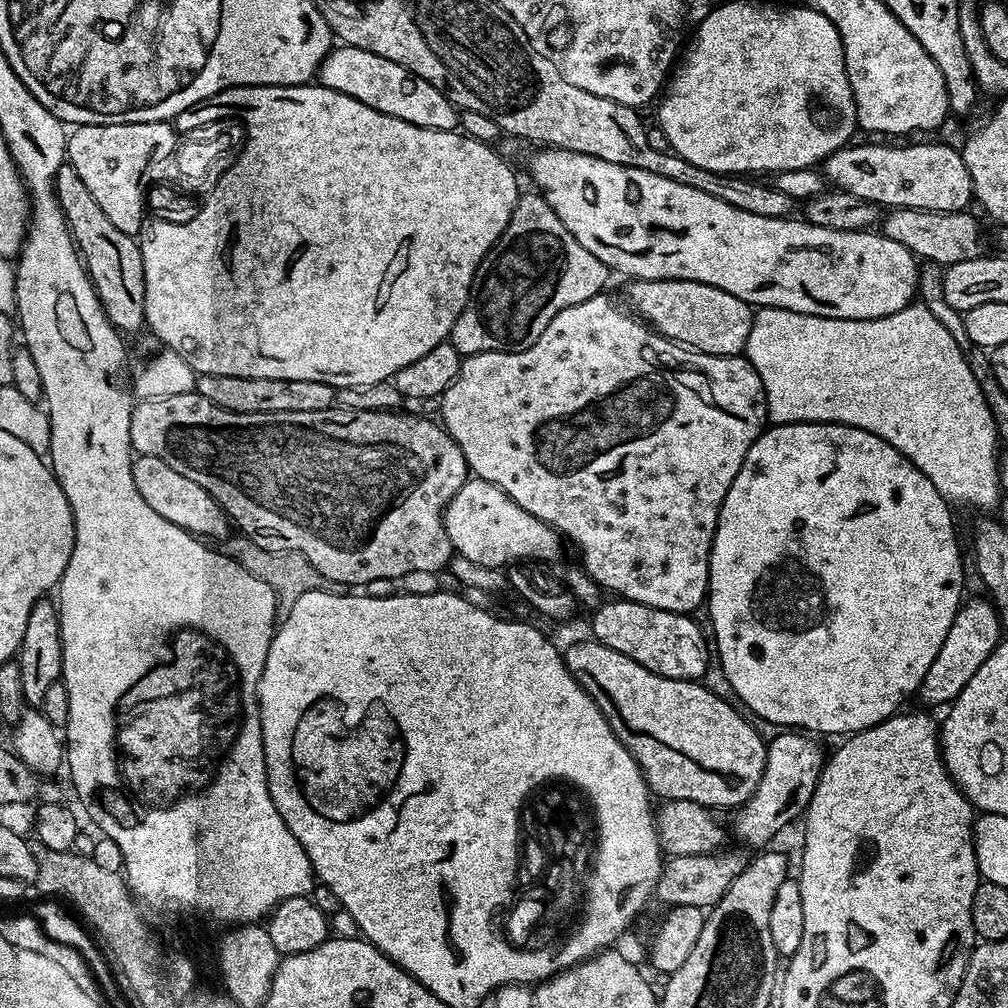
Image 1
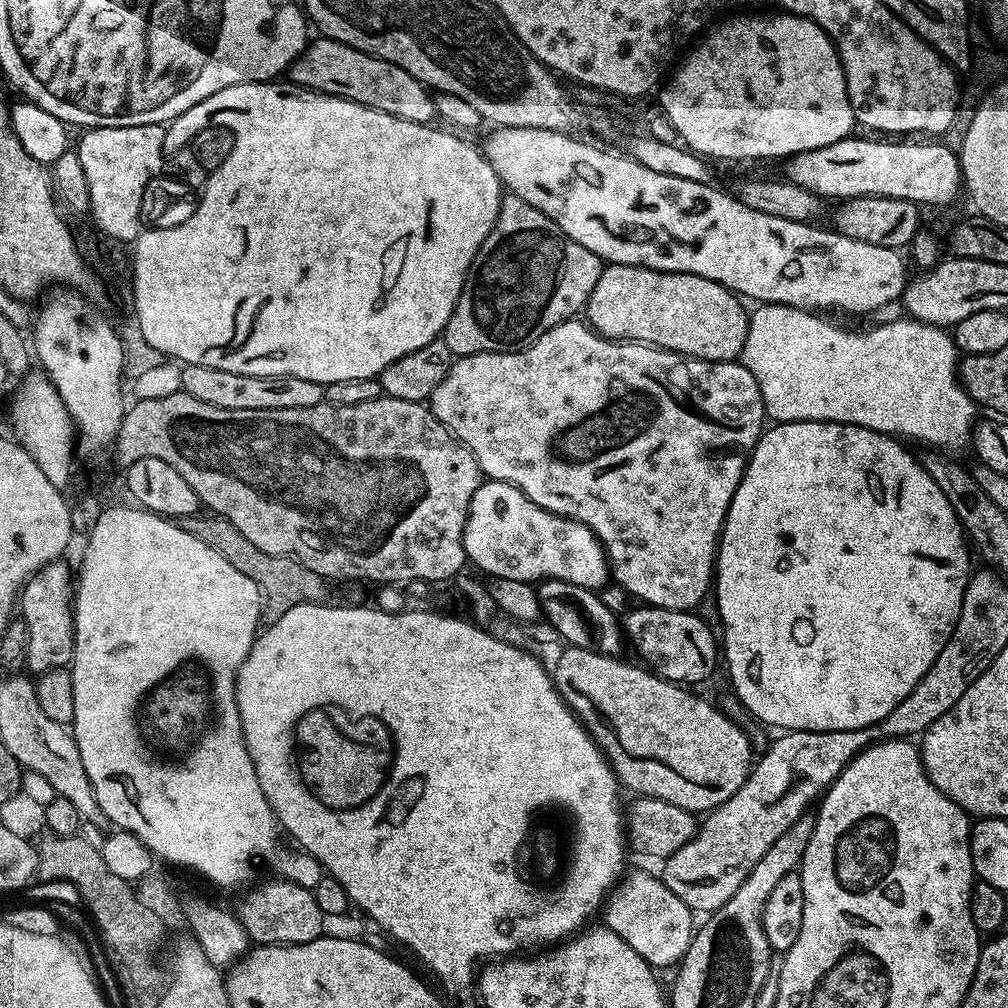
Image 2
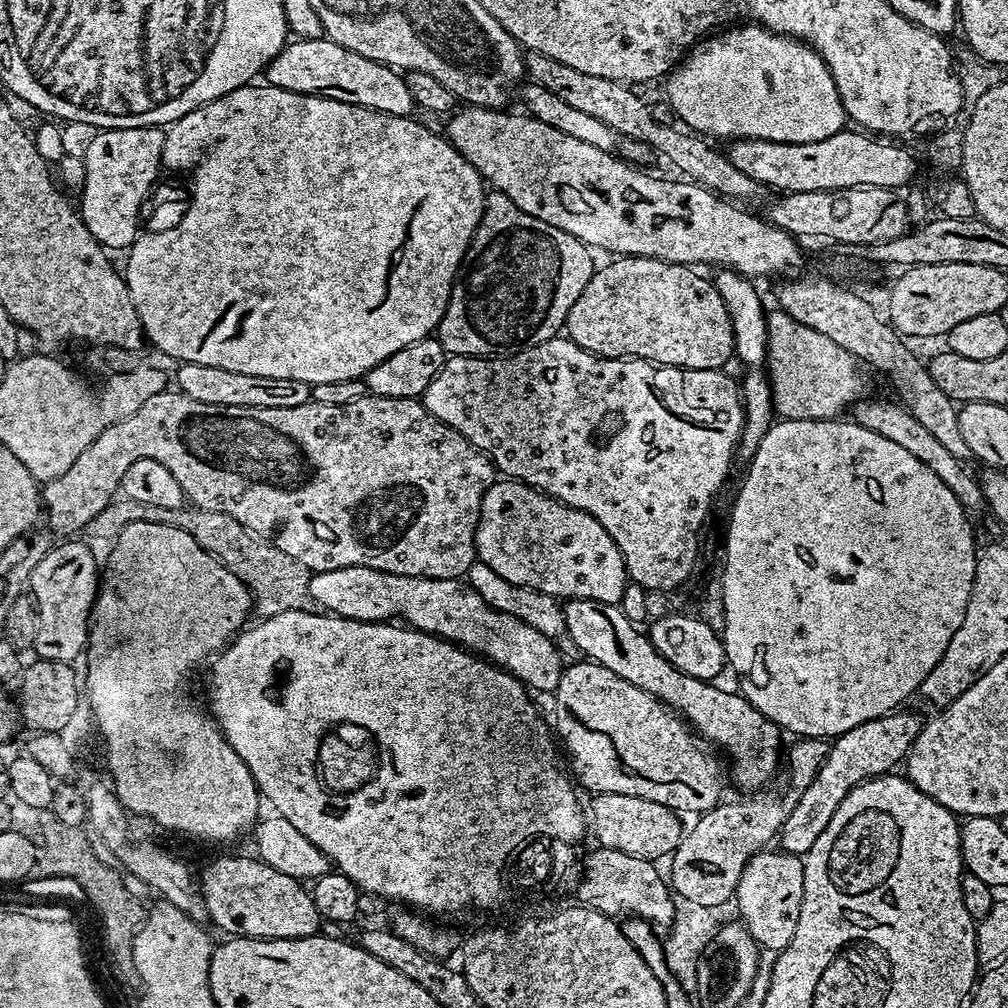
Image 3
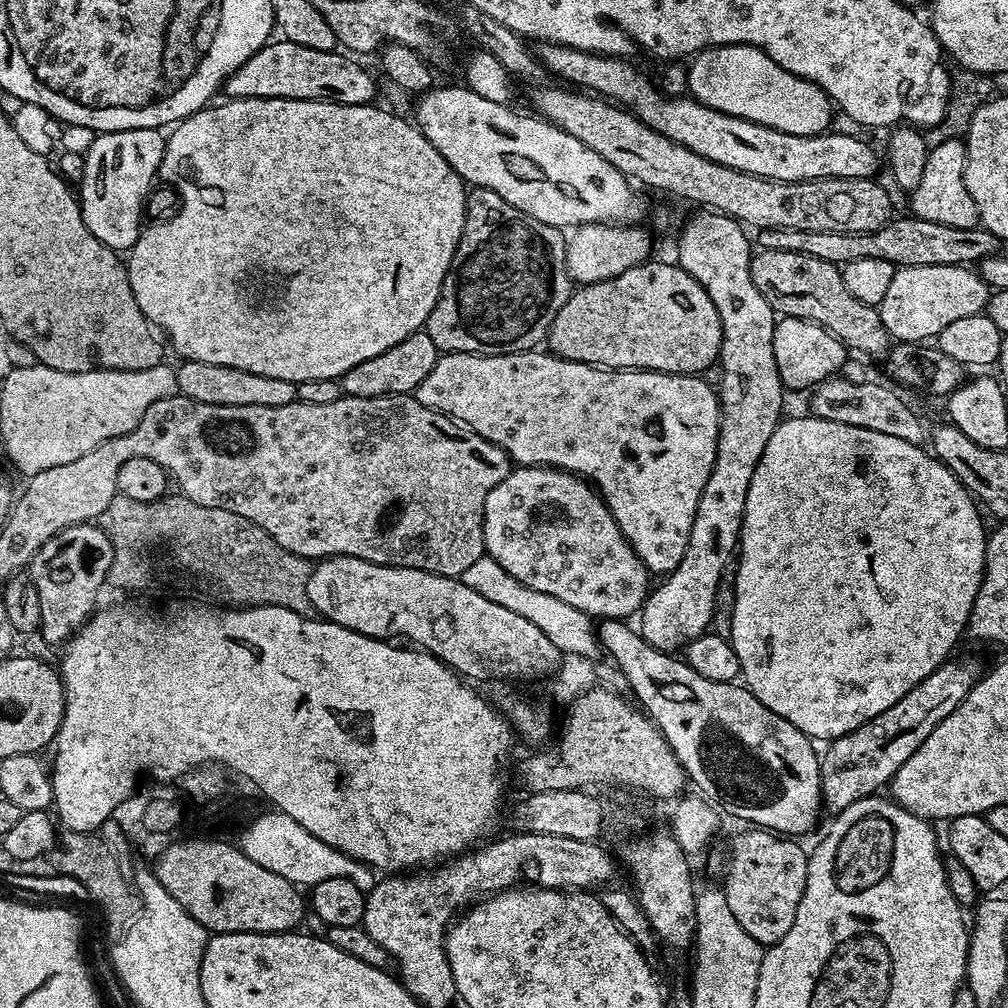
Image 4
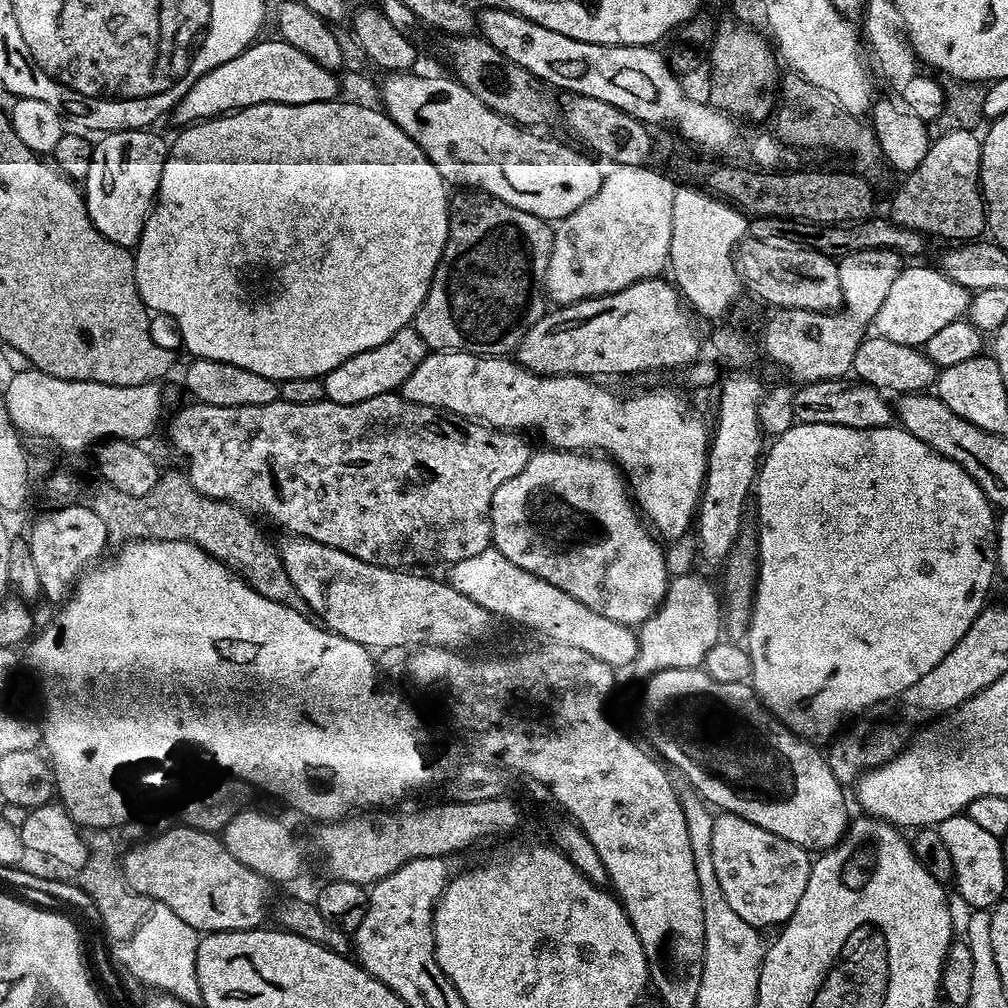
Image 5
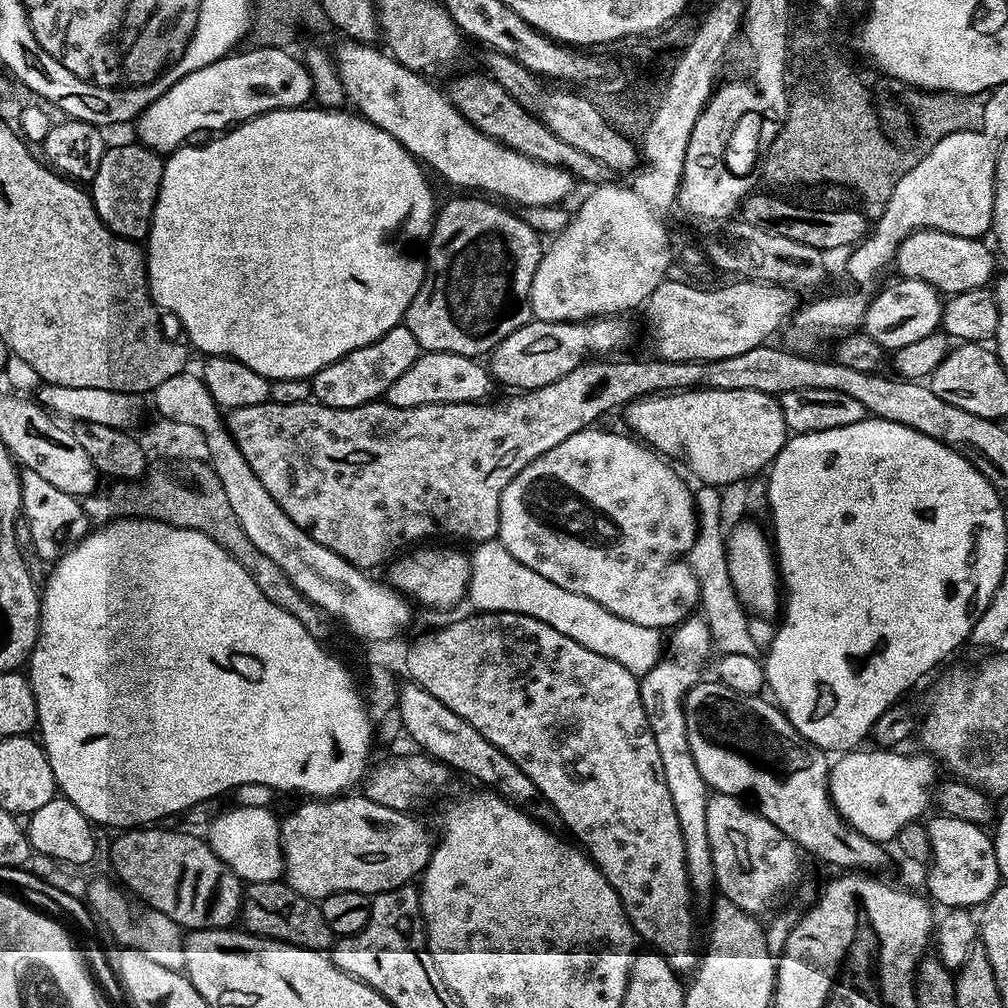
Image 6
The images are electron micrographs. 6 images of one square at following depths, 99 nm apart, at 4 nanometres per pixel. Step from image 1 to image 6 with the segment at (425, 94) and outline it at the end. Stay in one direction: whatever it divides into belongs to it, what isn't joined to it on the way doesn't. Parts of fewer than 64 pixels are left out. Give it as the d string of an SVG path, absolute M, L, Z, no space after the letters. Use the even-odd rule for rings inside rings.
M283 48L236 50L220 60L202 65L198 70L187 72L186 78L175 80L166 94L156 97L154 102L148 104L146 111L140 113L134 124L140 135L137 136L139 143L155 152L171 154L185 142L191 141L195 132L204 132L207 128L227 130L267 112L305 107L313 99L310 74L304 67L303 59L296 57L295 60L289 52Z

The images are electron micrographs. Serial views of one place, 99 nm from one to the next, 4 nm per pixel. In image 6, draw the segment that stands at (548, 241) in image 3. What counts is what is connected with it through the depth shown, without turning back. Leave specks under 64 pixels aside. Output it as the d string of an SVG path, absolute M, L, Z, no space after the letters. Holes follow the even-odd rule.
M456 194L453 200L439 205L426 245L424 281L402 321L403 327L418 338L423 351L484 358L506 334L514 334L514 330L533 319L530 286L542 255L542 236L526 223L523 215L515 216L508 208L511 207L480 194Z

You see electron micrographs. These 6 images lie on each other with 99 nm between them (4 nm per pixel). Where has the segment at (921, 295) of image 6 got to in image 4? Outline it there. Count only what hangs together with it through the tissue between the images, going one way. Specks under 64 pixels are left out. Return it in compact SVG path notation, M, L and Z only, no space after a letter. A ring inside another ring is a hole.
M910 266L897 268L878 311L893 341L928 342L957 318L981 315L987 309L989 295L988 283L971 267Z

